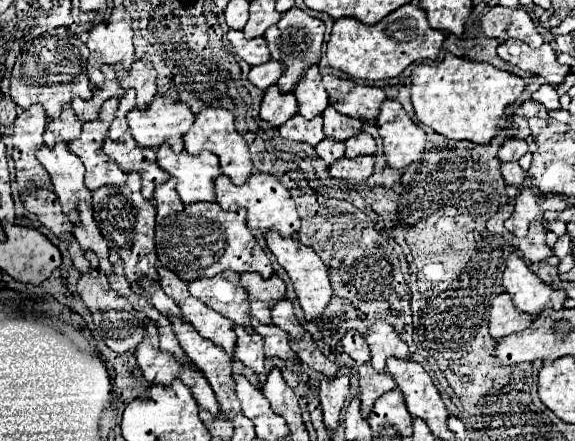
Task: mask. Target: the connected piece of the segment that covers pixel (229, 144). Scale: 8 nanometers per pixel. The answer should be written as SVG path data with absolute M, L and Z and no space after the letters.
M219 107L219 109L203 109L195 115L195 123L185 133L185 151L191 155L197 155L201 151L211 151L219 157L223 173L233 181L233 185L243 185L249 175L253 173L253 161L247 147L247 141L235 131L235 117L231 111Z

